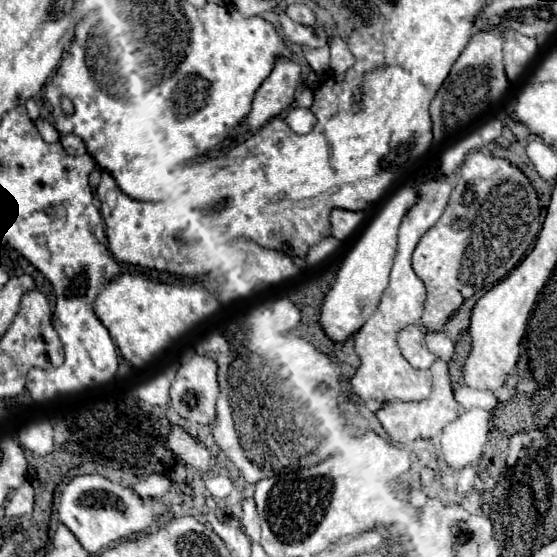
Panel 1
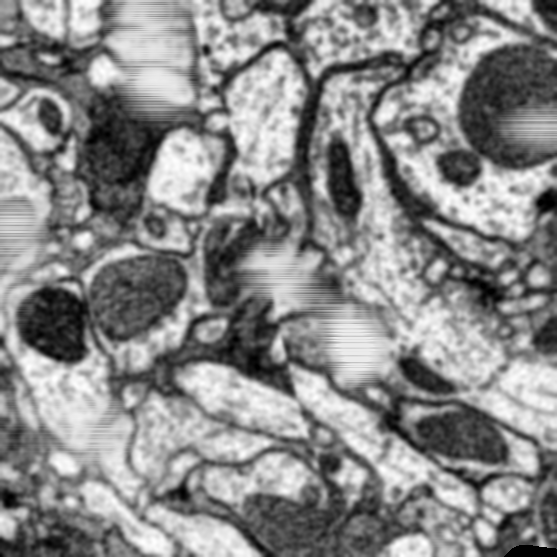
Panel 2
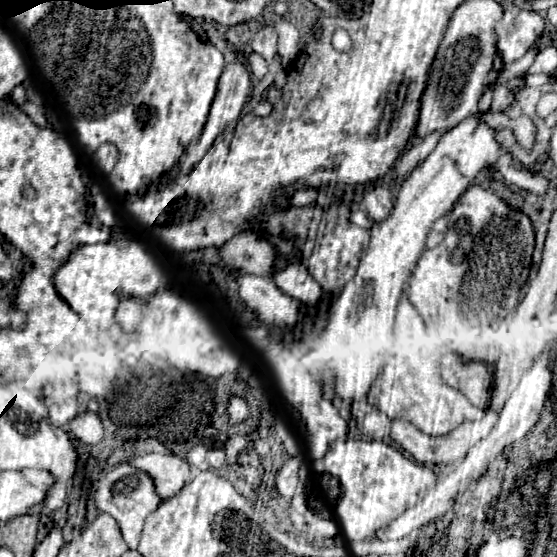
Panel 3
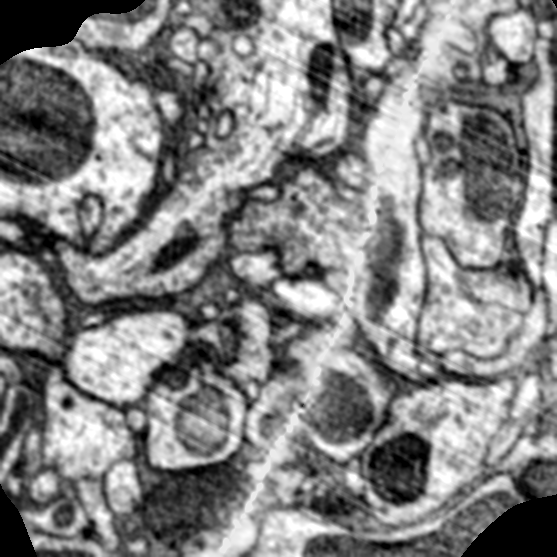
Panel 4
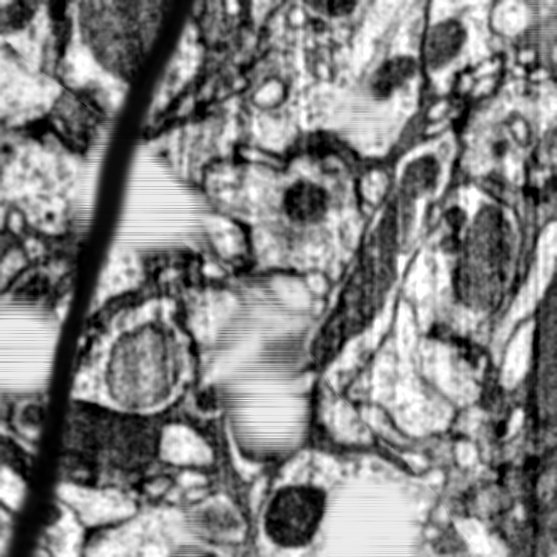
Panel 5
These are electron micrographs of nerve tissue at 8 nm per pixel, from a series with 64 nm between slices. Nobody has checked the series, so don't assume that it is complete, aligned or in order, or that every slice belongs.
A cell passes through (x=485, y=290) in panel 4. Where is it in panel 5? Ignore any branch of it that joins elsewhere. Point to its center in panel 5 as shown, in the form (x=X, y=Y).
(x=458, y=370)

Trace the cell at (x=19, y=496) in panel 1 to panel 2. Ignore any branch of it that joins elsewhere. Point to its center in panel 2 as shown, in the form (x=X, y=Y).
(x=43, y=56)

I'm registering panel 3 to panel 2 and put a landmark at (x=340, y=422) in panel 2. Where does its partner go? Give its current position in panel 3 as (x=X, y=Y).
(x=424, y=213)

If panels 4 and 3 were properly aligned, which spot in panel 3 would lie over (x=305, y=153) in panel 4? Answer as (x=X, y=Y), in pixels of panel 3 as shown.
(x=345, y=167)

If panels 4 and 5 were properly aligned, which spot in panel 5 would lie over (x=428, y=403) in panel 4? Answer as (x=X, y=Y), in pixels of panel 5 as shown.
(x=351, y=468)

